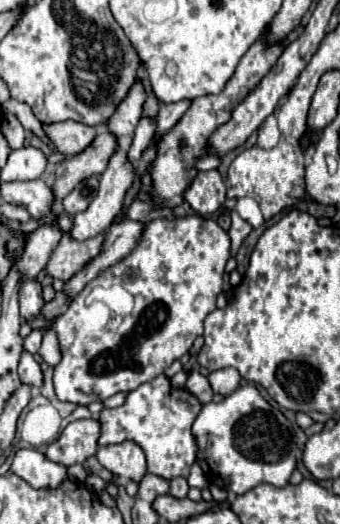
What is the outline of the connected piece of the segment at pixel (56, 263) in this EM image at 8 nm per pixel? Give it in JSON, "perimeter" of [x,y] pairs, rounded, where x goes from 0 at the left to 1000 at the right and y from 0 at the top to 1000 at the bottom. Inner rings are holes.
{"perimeter":[[[206,445],[182,448],[171,475],[147,487],[147,502],[135,506],[135,521],[159,532],[200,536],[229,513],[241,513],[265,494],[276,494],[306,464],[306,448],[282,448],[265,460],[218,460]]]}

